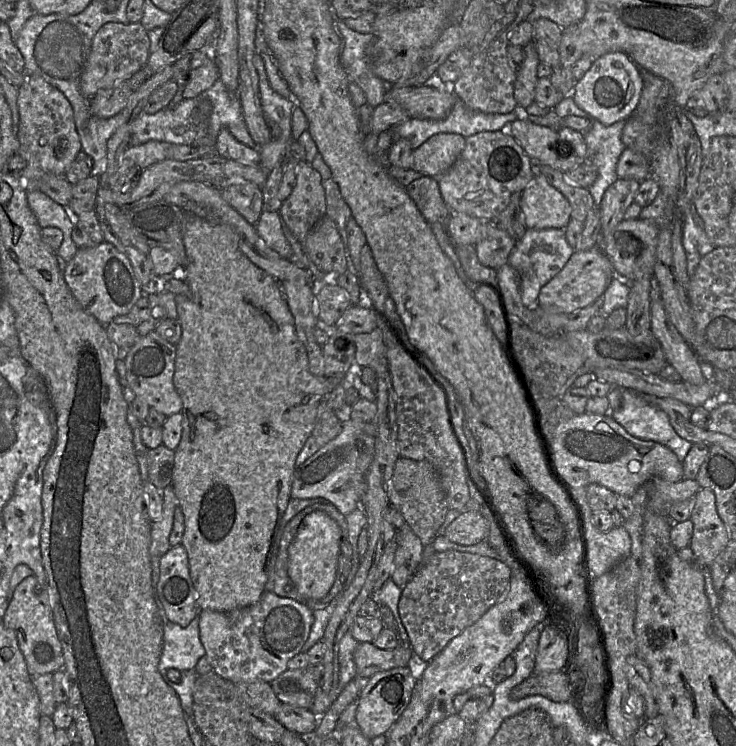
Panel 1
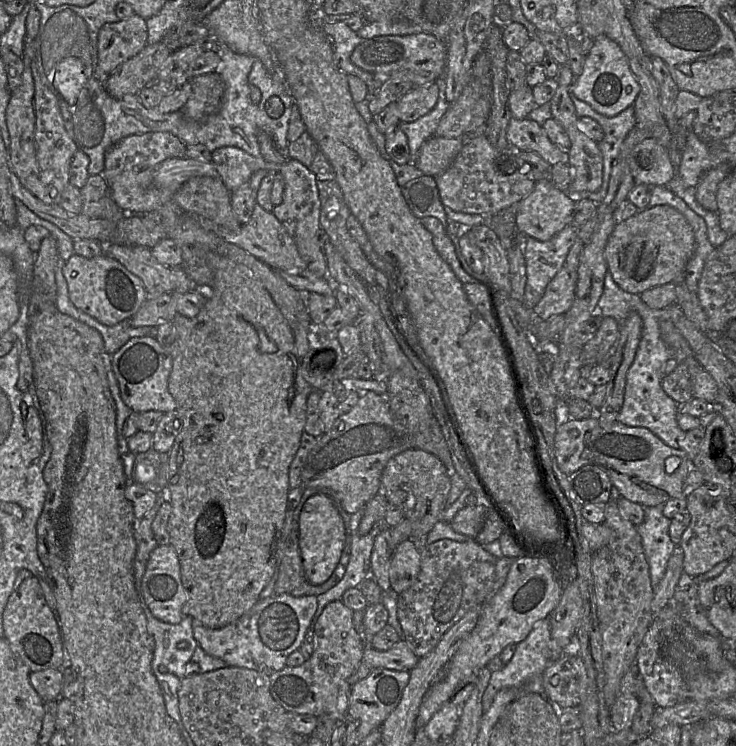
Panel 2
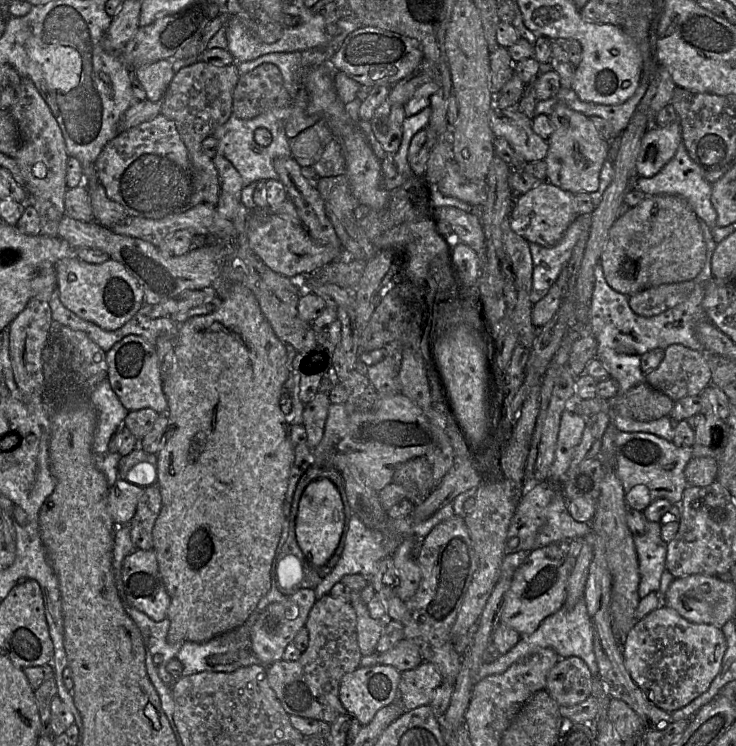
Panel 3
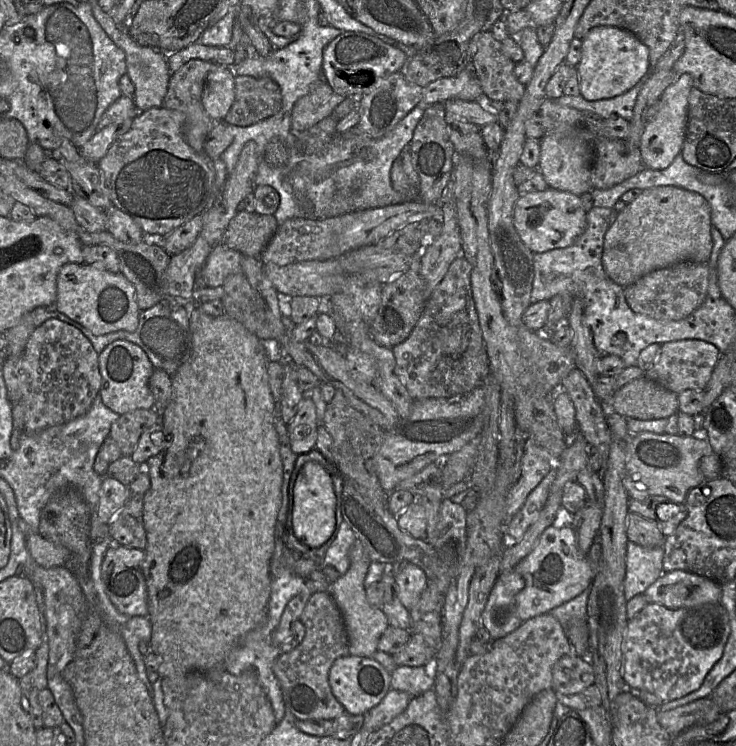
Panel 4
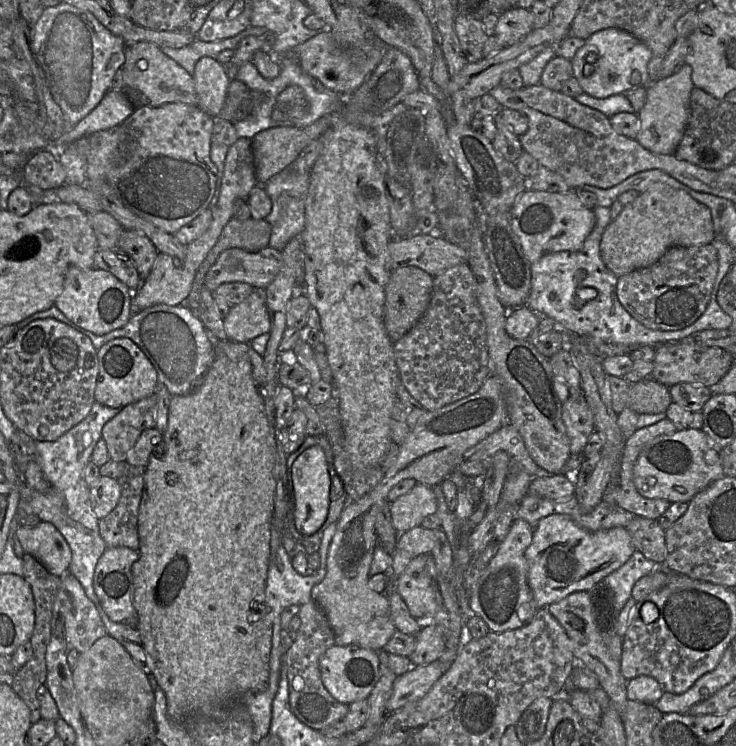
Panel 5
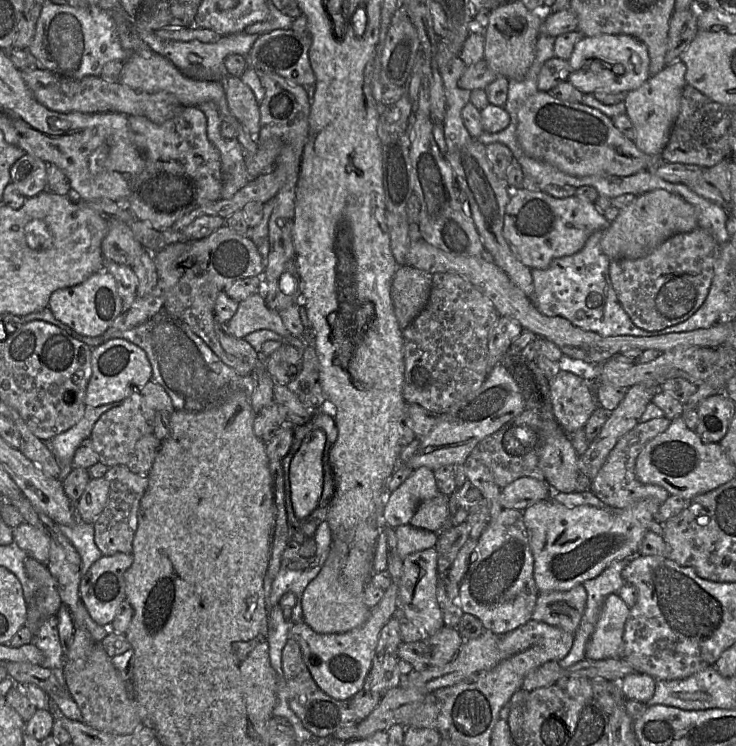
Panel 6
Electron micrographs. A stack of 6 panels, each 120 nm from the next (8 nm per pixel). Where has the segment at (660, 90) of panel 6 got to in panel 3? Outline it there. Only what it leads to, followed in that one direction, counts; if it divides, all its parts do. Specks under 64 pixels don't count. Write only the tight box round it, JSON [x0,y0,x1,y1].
[637,120,681,176]

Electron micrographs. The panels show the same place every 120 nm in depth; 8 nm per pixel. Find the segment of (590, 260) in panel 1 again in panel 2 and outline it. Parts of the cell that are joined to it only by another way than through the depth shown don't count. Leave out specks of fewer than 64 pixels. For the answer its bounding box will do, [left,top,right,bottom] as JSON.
[532,266,578,320]

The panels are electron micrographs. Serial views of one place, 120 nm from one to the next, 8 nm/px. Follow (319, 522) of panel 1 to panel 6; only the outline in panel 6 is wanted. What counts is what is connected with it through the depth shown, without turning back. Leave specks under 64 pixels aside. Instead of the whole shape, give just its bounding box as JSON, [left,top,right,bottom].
[290,429,325,520]

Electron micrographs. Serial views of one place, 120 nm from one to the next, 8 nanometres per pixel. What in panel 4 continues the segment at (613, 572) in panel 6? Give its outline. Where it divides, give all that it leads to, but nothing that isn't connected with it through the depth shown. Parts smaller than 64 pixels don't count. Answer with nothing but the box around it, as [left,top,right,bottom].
[624,542,664,601]

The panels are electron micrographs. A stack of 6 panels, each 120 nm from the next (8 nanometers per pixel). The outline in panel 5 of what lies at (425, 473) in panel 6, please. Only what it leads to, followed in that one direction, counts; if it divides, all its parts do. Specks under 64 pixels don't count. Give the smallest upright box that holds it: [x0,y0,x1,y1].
[390,482,437,533]

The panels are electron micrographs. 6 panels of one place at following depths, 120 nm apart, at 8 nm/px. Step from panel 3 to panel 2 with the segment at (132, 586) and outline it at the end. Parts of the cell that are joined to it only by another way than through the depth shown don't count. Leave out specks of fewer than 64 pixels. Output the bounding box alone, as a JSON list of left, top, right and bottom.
[140,545,186,624]

